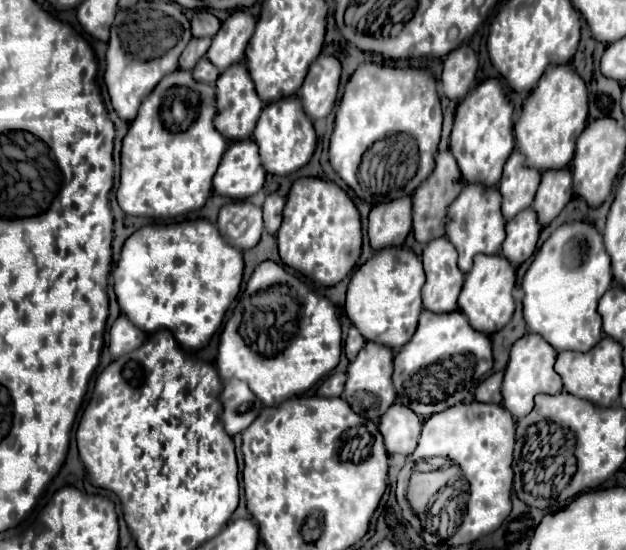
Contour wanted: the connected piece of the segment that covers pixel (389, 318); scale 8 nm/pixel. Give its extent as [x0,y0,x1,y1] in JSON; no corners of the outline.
[345,246,425,350]

